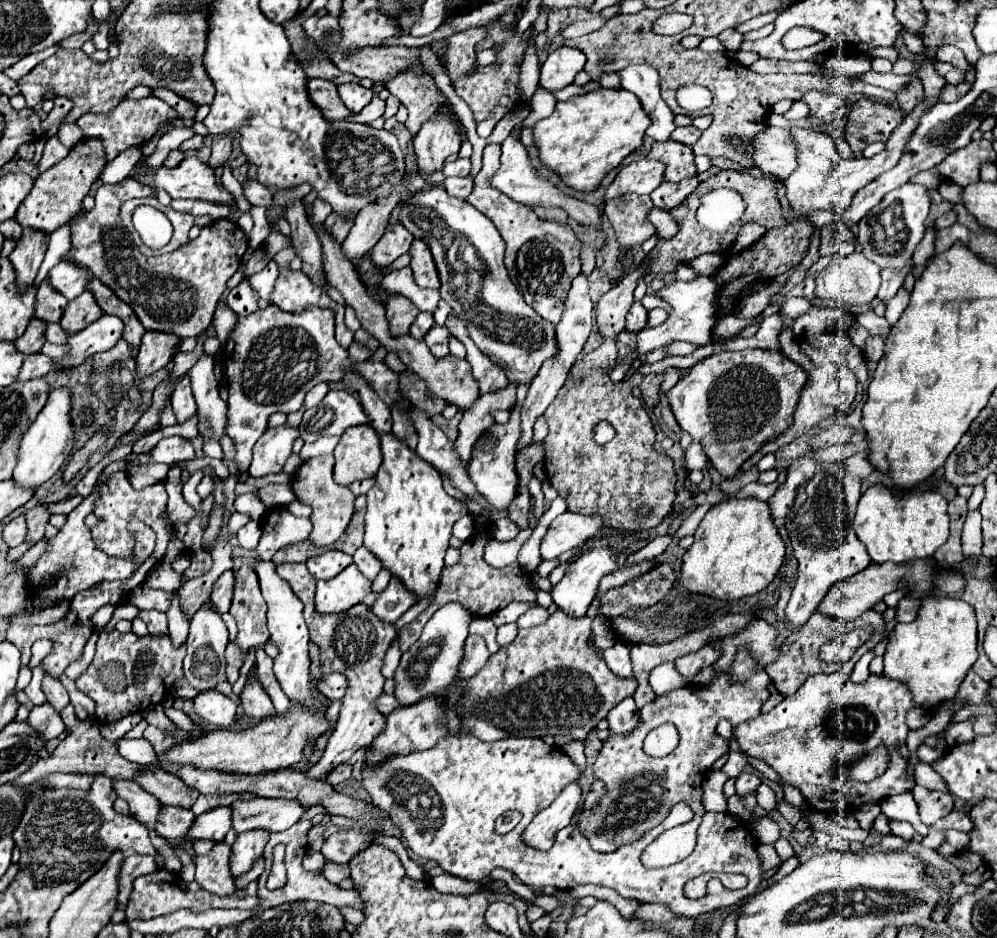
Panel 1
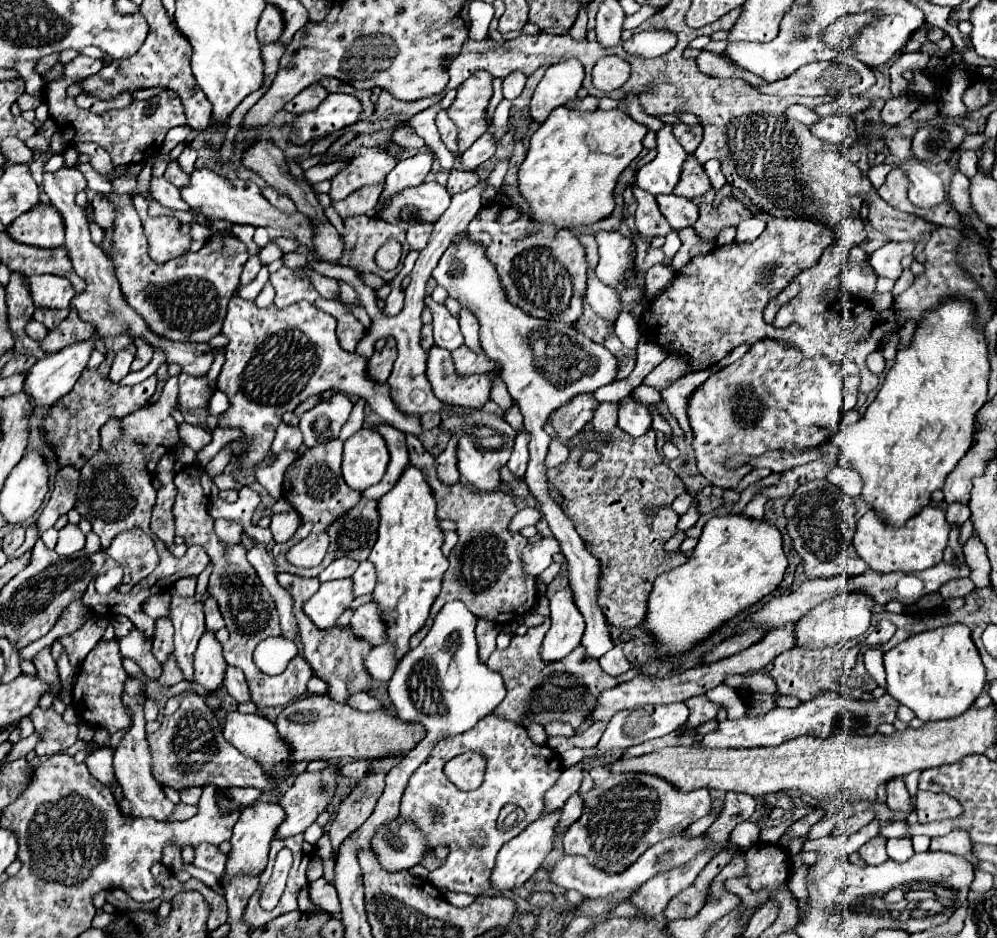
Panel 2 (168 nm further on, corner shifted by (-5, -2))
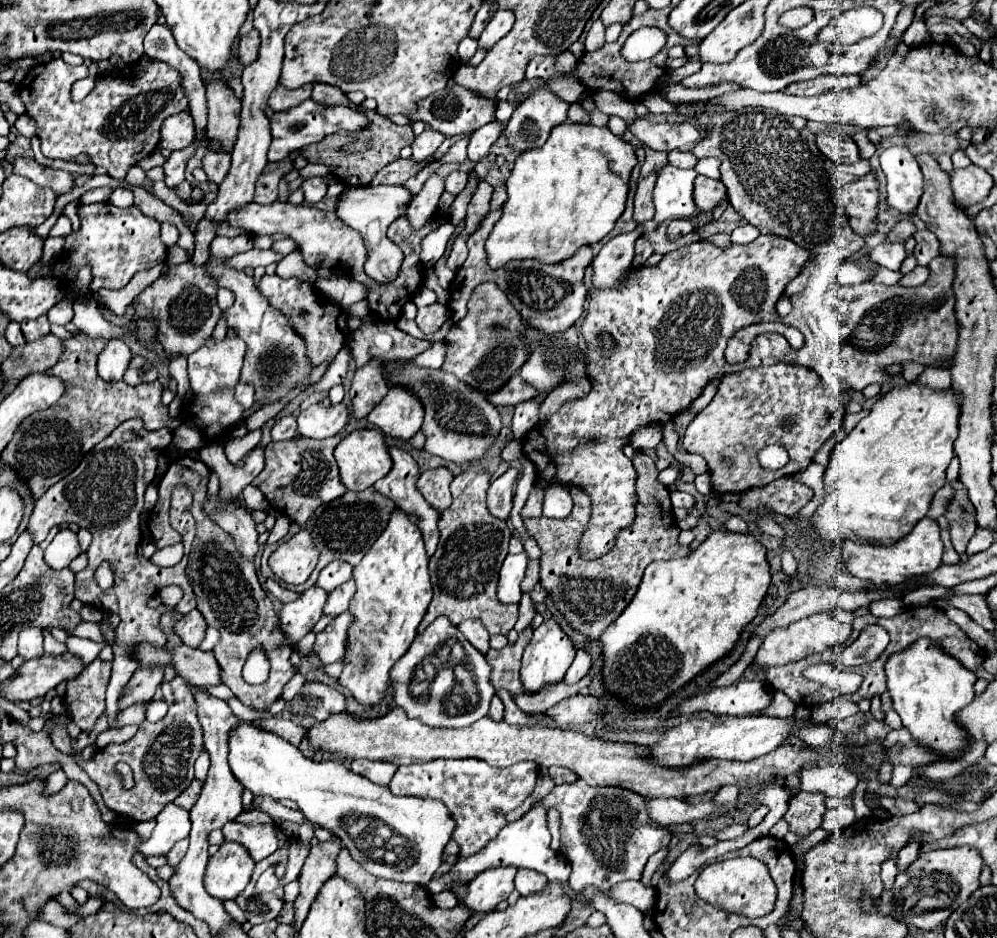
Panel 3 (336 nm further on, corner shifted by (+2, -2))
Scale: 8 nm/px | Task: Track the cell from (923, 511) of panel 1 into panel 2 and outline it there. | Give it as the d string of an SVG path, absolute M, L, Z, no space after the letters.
M926 506L918 516L910 518L902 528L892 528L884 524L876 512L868 510L860 520L854 534L854 548L860 558L876 572L916 572L926 570L942 562L942 554L948 544L950 526L946 522L944 510L938 506Z

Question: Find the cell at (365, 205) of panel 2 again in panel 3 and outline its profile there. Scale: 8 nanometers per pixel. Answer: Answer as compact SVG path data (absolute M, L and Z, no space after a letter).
M395 160L391 164L387 164L383 170L377 172L377 176L371 180L373 186L379 186L379 184L403 184L407 178L415 176L425 164L413 164L411 160Z

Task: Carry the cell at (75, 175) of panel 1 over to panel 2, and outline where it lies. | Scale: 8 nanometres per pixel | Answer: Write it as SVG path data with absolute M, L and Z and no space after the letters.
M40 204L32 212L16 218L8 226L8 236L20 244L36 248L60 248L64 246L64 222L54 206Z

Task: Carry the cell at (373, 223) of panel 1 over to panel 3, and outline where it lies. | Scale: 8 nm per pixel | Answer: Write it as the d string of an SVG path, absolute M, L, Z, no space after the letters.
M425 130L421 136L415 138L415 142L411 144L413 148L413 154L411 154L411 160L413 162L425 162L429 160L435 150L439 148L439 144L445 140L445 136L437 130Z

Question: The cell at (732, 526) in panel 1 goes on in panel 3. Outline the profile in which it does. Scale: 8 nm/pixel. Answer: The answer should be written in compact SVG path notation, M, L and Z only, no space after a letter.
M717 530L711 532L707 536L705 542L699 544L697 550L693 550L689 556L685 558L677 558L673 562L653 562L647 566L645 576L639 584L637 594L633 596L629 608L623 612L623 616L619 616L619 620L615 624L611 624L603 634L601 634L601 650L603 650L603 658L605 658L605 670L603 670L603 678L605 684L609 688L609 692L615 692L617 696L627 698L631 704L639 706L639 708L655 708L661 700L665 700L669 694L673 694L675 690L679 690L683 684L687 684L693 676L697 676L703 668L707 668L711 662L723 658L737 642L743 626L747 626L755 616L757 616L757 608L761 604L761 600L765 598L769 584L771 584L771 568L767 562L767 554L765 554L765 546L759 544L755 540L753 534L741 534L741 532L727 532L727 530Z

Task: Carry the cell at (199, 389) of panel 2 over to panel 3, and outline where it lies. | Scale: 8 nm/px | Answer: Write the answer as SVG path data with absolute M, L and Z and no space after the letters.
M227 338L219 344L207 342L203 348L189 354L187 372L193 396L201 398L235 386L243 354L245 344L237 338Z

